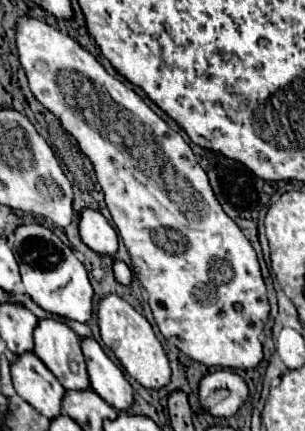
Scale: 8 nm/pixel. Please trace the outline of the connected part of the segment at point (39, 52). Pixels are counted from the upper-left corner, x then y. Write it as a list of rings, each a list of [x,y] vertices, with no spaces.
[[[22,16],[16,22],[16,48],[32,94],[62,120],[92,160],[114,226],[130,252],[132,272],[148,292],[148,306],[162,336],[200,364],[256,368],[264,358],[260,334],[270,314],[260,264],[248,238],[216,200],[192,148],[132,88],[110,76],[88,50],[54,26]]]

